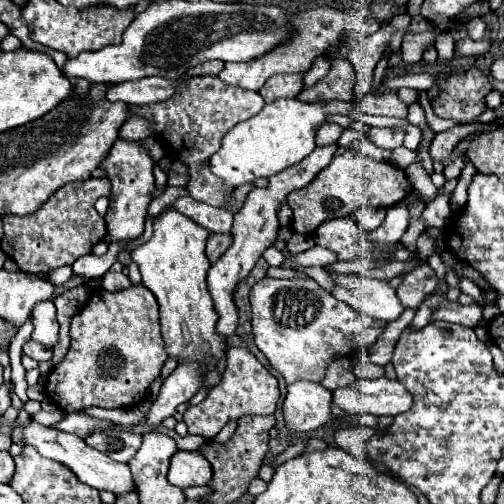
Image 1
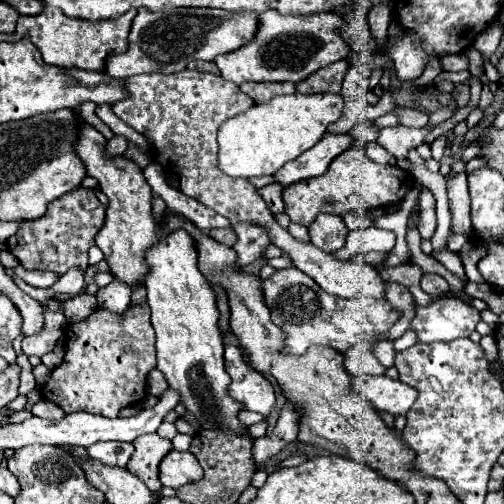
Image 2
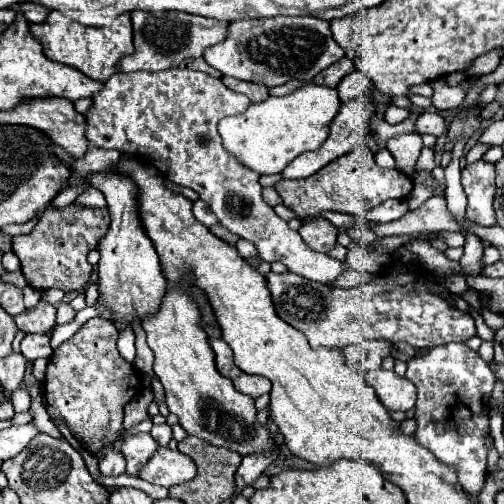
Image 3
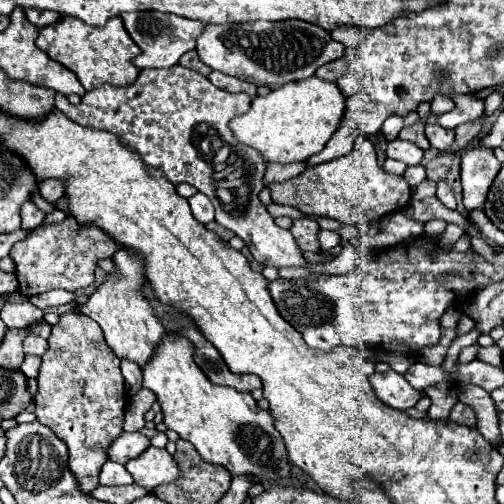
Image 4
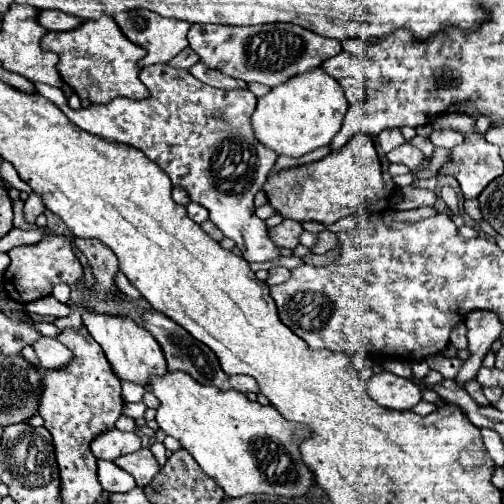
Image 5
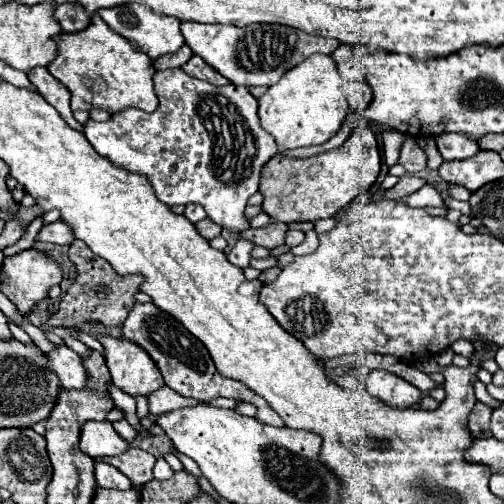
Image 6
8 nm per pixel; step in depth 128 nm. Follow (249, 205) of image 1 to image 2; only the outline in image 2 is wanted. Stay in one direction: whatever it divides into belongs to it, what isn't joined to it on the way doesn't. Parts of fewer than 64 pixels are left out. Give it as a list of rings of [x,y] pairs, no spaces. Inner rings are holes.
[[[326,132],[320,140],[320,144],[316,144],[316,148],[310,148],[308,152],[302,152],[296,160],[284,164],[284,168],[280,168],[280,172],[276,172],[276,180],[282,186],[294,184],[298,180],[304,178],[314,178],[326,172],[326,168],[330,166],[330,162],[342,154],[344,150],[348,150],[352,146],[354,138],[352,134],[330,134]],[[238,224],[238,226],[234,226],[234,232],[238,236],[234,250],[238,252],[236,264],[240,268],[258,260],[262,256],[262,252],[268,248],[268,238],[262,228],[256,228],[252,224]]]

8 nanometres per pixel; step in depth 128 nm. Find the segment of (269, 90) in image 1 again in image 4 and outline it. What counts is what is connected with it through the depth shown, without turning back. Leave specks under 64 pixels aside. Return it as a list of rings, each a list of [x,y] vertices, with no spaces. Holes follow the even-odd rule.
[[[210,72],[208,80],[216,88],[220,88],[220,90],[226,90],[226,92],[246,92],[252,98],[256,96],[256,86],[252,82],[246,82],[246,80],[240,80],[240,78],[232,78],[232,76],[226,76],[226,74],[220,74],[220,72]]]

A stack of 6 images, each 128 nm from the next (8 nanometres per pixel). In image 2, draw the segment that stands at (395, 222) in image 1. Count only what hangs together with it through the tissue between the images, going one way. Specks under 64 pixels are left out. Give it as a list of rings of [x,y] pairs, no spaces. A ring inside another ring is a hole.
[[[364,228],[364,230],[356,230],[350,232],[346,236],[346,246],[340,248],[338,252],[334,252],[336,258],[352,258],[360,252],[368,252],[368,250],[376,250],[376,252],[390,252],[396,244],[396,234],[390,230],[380,230],[380,228]]]

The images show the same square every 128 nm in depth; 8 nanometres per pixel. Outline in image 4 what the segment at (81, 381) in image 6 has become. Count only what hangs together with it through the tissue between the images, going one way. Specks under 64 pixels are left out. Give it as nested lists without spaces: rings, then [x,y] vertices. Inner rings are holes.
[[[28,336],[28,340],[24,340],[24,354],[42,356],[46,350],[48,350],[48,340],[46,340],[46,338]]]

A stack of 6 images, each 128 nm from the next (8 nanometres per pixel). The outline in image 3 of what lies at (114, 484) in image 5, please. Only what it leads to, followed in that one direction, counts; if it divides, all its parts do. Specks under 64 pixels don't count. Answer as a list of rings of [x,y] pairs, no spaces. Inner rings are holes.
[[[106,448],[100,454],[100,474],[102,476],[120,476],[126,474],[126,460],[120,456],[118,448]]]

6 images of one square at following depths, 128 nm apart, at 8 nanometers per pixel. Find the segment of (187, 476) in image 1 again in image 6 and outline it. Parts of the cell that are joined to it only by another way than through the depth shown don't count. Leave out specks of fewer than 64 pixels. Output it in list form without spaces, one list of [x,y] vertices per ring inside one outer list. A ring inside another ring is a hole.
[[[128,448],[120,456],[104,456],[104,458],[96,458],[96,460],[118,468],[122,474],[126,474],[134,482],[134,486],[142,486],[142,484],[150,482],[152,468],[156,464],[156,458],[140,448]]]

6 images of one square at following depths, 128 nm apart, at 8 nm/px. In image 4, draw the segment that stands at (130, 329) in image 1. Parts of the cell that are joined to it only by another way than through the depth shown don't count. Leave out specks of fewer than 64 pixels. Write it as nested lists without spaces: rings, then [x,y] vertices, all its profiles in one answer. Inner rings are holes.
[[[78,312],[62,314],[60,322],[52,326],[52,334],[48,342],[50,342],[50,348],[42,356],[38,392],[34,394],[34,414],[38,416],[38,422],[48,426],[68,446],[68,456],[70,456],[68,466],[72,474],[76,476],[78,488],[84,494],[92,494],[92,490],[98,486],[100,468],[108,460],[106,448],[108,444],[112,444],[116,436],[122,434],[128,394],[124,392],[126,388],[124,388],[124,378],[120,374],[120,360],[112,356],[112,350],[104,344],[100,326],[94,324],[88,316],[78,314]]]

